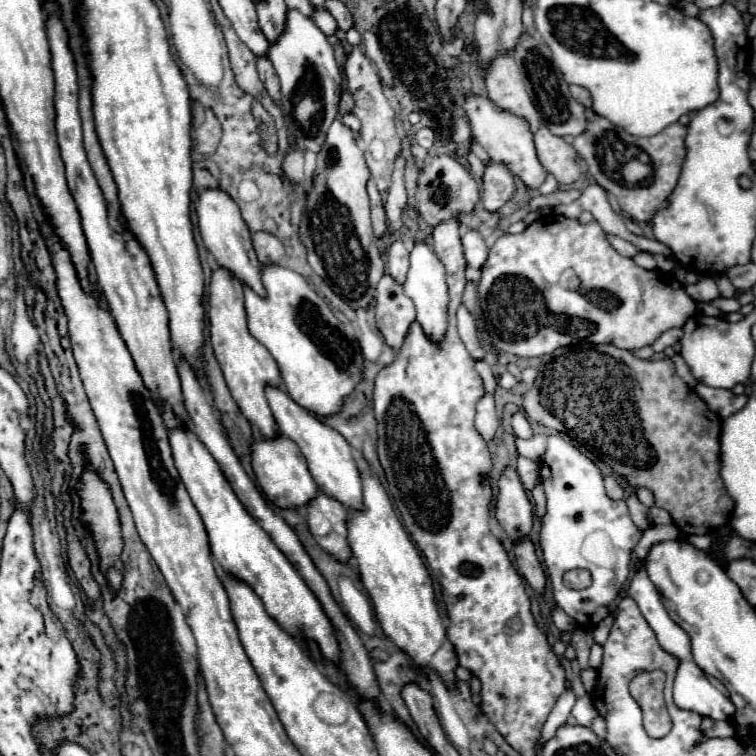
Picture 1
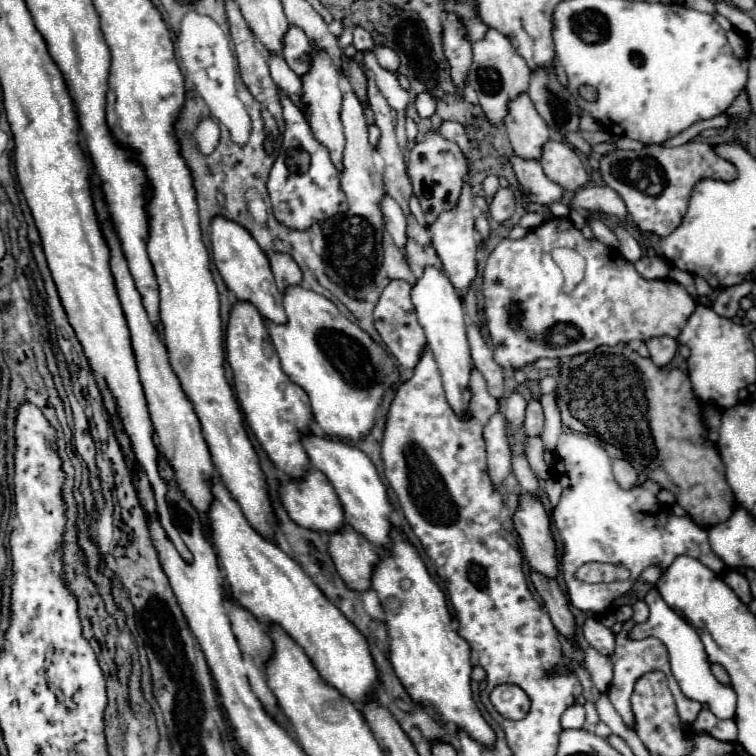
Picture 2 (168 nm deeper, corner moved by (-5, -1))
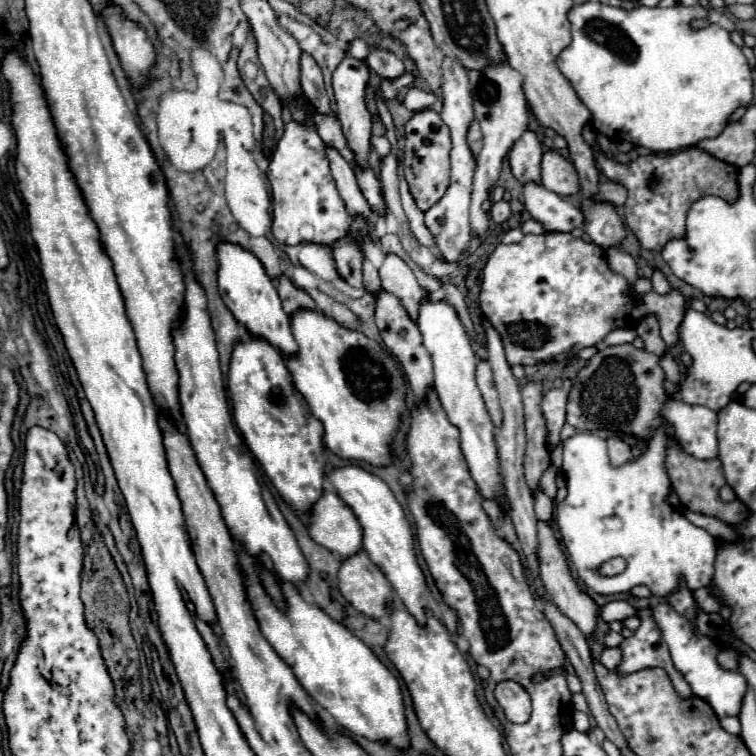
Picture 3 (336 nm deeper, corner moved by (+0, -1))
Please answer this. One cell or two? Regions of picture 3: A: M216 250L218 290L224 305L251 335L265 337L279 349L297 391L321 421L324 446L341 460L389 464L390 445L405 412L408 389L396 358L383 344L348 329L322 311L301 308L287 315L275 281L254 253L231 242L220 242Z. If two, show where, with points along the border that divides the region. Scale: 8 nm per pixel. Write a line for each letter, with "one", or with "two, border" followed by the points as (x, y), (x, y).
A: two, border (290, 316), (290, 331), (297, 347), (291, 354), (285, 353), (283, 355)

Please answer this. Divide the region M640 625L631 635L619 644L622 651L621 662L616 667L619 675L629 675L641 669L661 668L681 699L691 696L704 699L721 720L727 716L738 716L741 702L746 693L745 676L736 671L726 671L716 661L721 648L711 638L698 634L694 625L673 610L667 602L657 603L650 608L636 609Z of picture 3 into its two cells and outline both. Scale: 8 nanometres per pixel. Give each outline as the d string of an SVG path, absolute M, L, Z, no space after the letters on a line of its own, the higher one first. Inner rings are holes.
M667 602L652 605L650 610L657 629L660 631L661 640L668 647L674 667L689 684L693 696L704 699L720 720L727 716L738 716L747 688L745 676L737 673L737 670L722 669L716 661L717 654L721 650L720 646L711 638L698 634L694 625L673 610Z
M638 608L636 615L641 624L631 637L623 638L623 642L618 646L622 651L622 658L616 667L617 673L624 676L641 669L661 668L666 671L677 696L681 699L689 699L693 696L691 688L675 669L668 647L661 640L652 611L650 608Z

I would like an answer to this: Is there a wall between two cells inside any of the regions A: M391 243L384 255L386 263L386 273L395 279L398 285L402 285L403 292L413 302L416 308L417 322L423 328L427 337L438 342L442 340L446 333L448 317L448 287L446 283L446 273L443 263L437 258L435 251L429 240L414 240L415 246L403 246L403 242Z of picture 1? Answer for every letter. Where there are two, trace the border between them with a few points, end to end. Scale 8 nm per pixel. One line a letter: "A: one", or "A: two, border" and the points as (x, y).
A: two, border (410, 248), (409, 266), (402, 284)

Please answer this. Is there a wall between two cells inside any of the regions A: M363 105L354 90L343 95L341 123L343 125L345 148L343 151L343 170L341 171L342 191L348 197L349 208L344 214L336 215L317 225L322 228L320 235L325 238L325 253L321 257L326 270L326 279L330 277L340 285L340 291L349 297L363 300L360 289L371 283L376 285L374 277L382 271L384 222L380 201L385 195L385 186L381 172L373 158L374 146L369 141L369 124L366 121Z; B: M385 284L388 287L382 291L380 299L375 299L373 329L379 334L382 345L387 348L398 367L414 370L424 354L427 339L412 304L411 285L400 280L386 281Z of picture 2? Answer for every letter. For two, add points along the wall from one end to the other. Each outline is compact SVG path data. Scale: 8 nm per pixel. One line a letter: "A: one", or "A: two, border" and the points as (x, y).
A: one
B: one

